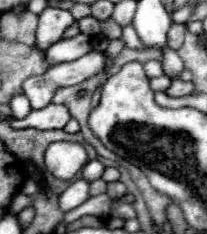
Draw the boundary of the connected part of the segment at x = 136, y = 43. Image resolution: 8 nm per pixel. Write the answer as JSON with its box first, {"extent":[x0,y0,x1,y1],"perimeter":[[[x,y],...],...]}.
{"extent":[122,25,148,49],"perimeter":[[[126,25],[124,27],[124,33],[122,33],[122,39],[128,47],[134,47],[134,49],[148,49],[144,43],[139,39],[136,31],[132,25]]]}

